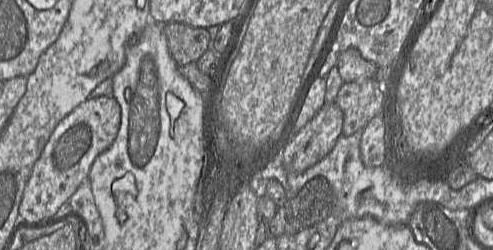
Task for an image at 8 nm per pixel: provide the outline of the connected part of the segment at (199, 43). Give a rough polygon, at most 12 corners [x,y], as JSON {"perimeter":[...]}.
{"perimeter":[[164,25],[171,56],[196,63],[211,48],[206,28]]}

